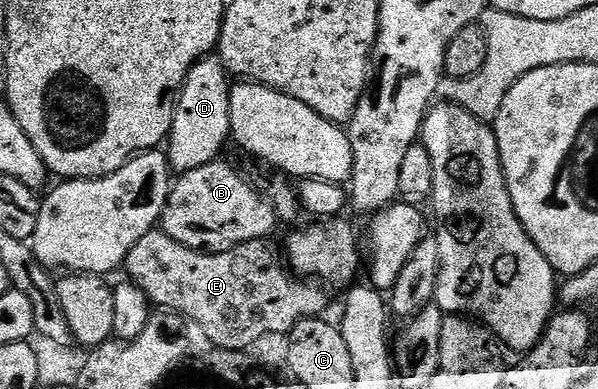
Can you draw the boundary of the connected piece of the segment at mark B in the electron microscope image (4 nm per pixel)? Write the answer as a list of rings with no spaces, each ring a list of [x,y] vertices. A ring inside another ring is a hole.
[[[225,160],[202,164],[194,172],[179,175],[172,183],[164,206],[162,229],[186,248],[210,254],[226,252],[250,240],[272,238],[278,219],[276,209]]]

